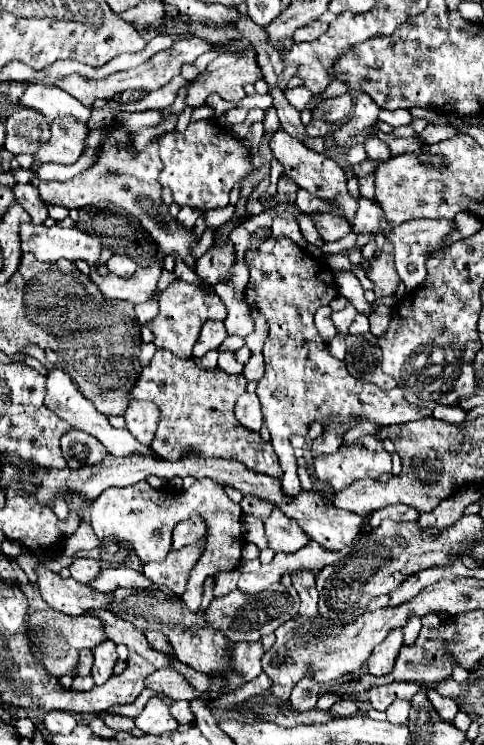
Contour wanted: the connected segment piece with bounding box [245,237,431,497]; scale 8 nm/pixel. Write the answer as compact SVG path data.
M277 237L271 253L257 251L255 259L251 259L247 263L249 263L251 279L245 287L245 303L251 311L257 309L267 319L267 325L269 325L269 335L267 335L265 347L263 347L265 375L259 379L255 393L261 399L263 421L265 421L265 427L271 431L271 445L273 445L273 449L279 457L281 469L283 469L283 491L287 491L287 495L293 497L301 489L299 477L297 477L297 463L295 463L295 455L293 455L293 447L291 447L289 439L293 433L305 435L311 421L323 423L329 417L351 421L353 417L361 417L363 421L375 421L381 425L399 425L399 423L409 423L409 421L417 421L417 419L431 415L431 409L423 409L423 407L407 403L400 387L397 386L387 393L387 391L375 387L373 383L355 379L347 371L343 361L331 357L327 343L323 343L323 339L317 333L315 323L313 323L313 313L319 307L329 305L337 297L335 275L329 269L329 265L325 267L323 261L311 257L289 237Z

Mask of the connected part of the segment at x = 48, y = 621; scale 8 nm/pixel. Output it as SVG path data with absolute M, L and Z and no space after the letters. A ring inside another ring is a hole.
M27 583L21 587L27 601L29 601L29 639L31 639L31 651L33 655L45 665L47 675L53 675L55 679L69 675L69 677L77 677L77 665L79 665L79 651L83 647L95 647L97 643L101 643L105 639L103 633L103 625L99 623L99 619L95 619L93 615L81 615L79 619L63 615L51 607L47 607L47 603L43 601L43 597L39 595L37 585Z

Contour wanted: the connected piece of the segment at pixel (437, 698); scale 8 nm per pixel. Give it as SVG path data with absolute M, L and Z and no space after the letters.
M427 689L427 697L431 699L431 705L433 705L433 707L435 707L435 711L439 713L439 717L441 717L443 721L451 723L451 721L453 721L453 717L455 717L455 713L459 711L457 703L455 703L453 699L449 699L449 697L439 695L435 689Z

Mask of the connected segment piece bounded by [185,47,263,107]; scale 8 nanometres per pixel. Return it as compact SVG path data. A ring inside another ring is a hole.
M249 47L245 51L237 51L237 53L231 53L231 51L225 51L221 53L217 59L213 59L207 69L197 75L185 89L187 89L187 97L185 97L185 105L189 107L201 107L205 105L207 97L211 93L217 93L219 97L223 97L225 101L231 101L235 105L241 103L241 99L245 97L245 91L243 91L243 85L245 83L255 83L257 79L261 79L263 73L259 71L259 65L255 63L255 47Z

